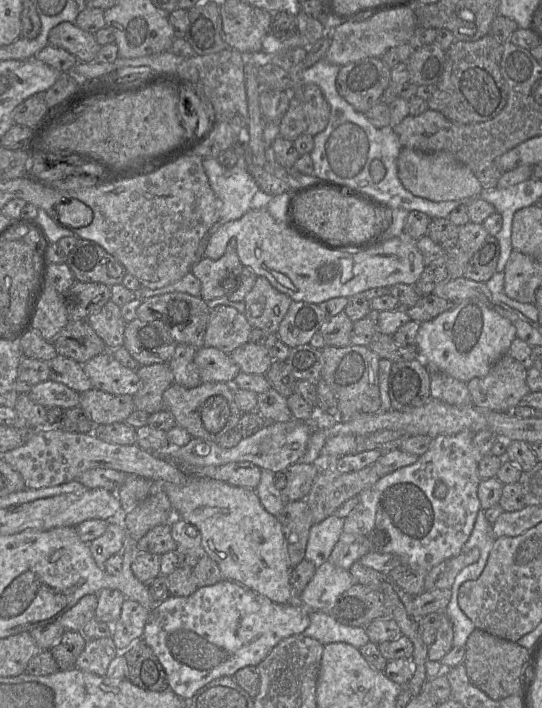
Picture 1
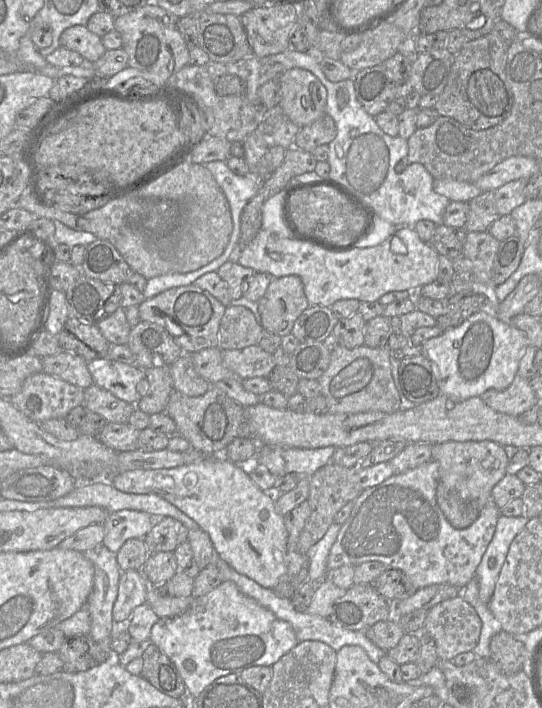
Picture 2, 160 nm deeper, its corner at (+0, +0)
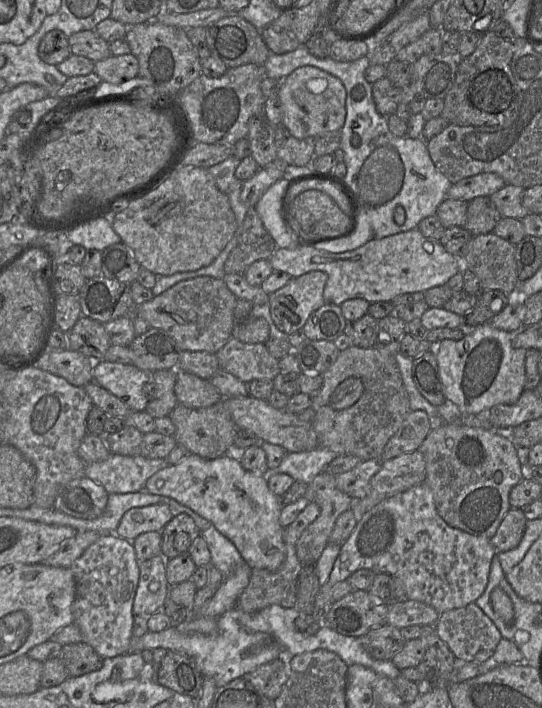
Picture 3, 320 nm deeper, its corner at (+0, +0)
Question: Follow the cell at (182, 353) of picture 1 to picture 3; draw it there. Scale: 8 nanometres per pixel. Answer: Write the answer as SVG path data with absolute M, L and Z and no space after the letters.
M181 369L176 370L175 395L178 404L191 408L206 408L223 400L210 380Z

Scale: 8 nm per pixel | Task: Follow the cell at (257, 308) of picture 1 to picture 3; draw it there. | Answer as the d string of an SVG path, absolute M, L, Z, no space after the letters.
M312 271L292 278L269 295L268 306L275 326L284 334L302 330L309 316L324 305L323 290L327 274Z

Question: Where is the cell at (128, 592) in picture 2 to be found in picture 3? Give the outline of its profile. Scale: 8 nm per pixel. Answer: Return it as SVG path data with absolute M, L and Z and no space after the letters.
M160 554L139 562L139 583L136 589L133 614L152 615L163 609L169 597L166 578L166 559Z

